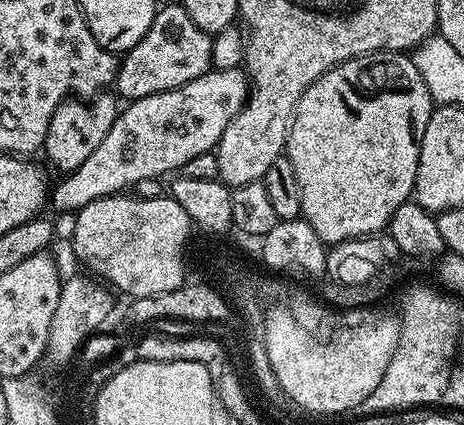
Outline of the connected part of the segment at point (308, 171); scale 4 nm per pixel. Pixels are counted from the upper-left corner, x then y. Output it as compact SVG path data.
M381 50L377 54L366 54L360 58L351 58L348 62L337 64L329 72L322 74L301 96L291 121L291 131L287 134L285 153L293 164L293 172L297 175L297 184L301 187L301 217L317 232L317 236L325 244L348 242L351 238L363 238L366 234L377 234L386 231L391 222L393 212L401 208L414 195L417 180L417 164L419 163L419 141L425 136L425 124L429 124L429 116L433 109L433 101L421 73L414 66L414 60L406 53L397 50Z

